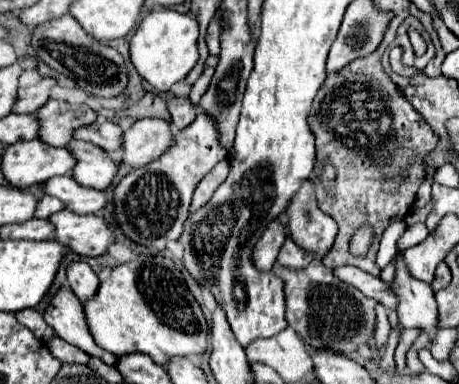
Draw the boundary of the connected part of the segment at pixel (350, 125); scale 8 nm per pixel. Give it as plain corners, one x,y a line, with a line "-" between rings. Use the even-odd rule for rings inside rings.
345,66
339,72
327,76
313,100
313,108
307,116
307,122
317,144
317,166
311,176
317,206
339,224
335,246
331,248
327,258
323,258
323,264
329,268
351,264
359,266
361,270
373,276
379,276
381,268
375,264
377,258
375,250
379,246
379,238
393,218
403,218
413,208
419,184
425,180
425,156
437,146
439,138
427,126
423,116
419,116
419,112
403,96
399,96
397,86
387,78
387,74
383,72
383,82
377,82
371,76
373,72
375,72
373,66
369,68
363,66
359,70
355,68
355,72
349,66
-
379,158
387,158
387,162
377,164
-
325,162
335,166
337,172
333,192
325,190
319,182
-
407,164
409,164
411,188
405,188
397,196
383,194
381,192
383,176
-
363,222
375,226
377,234
371,246
371,254
367,258
355,258
349,252
349,240
353,230

